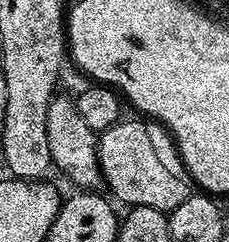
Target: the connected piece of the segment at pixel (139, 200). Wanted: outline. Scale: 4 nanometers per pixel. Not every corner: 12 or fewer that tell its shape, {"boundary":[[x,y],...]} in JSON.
{"boundary":[[122,118],[100,132],[108,194],[174,211],[194,194],[160,122]]}

